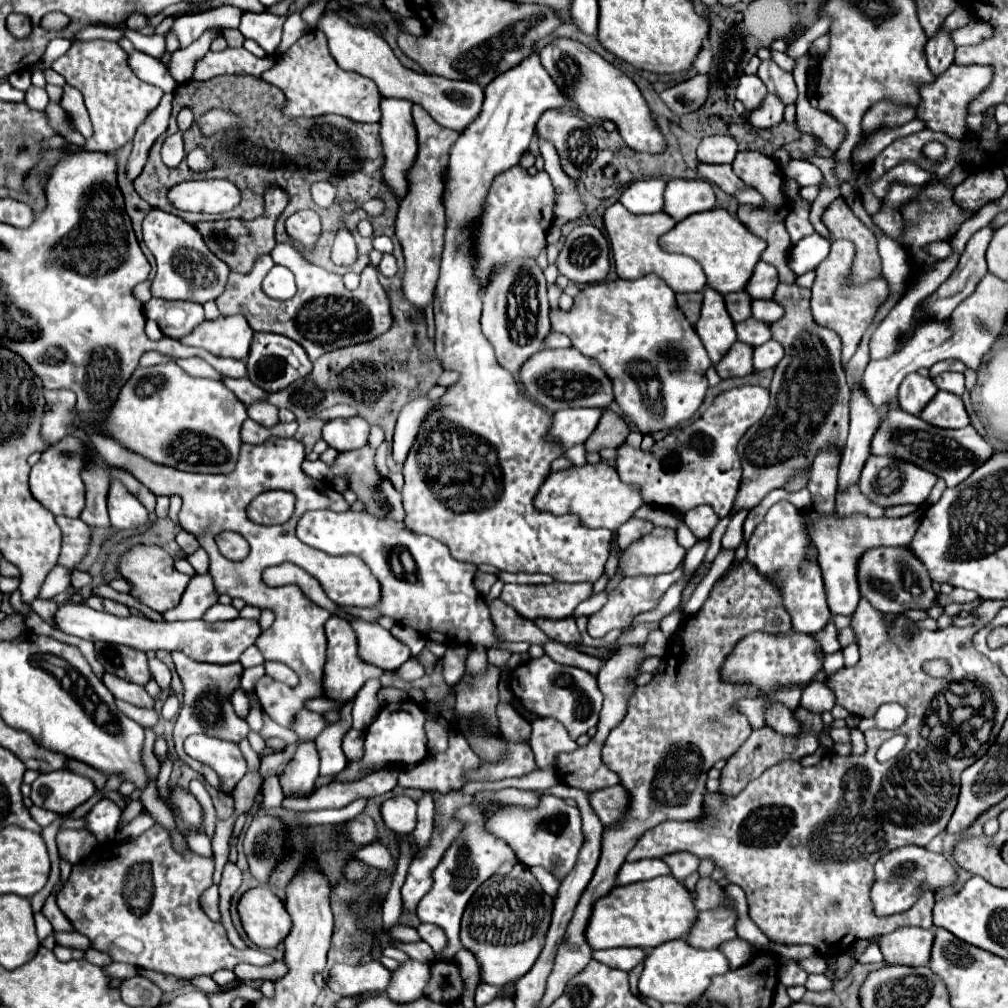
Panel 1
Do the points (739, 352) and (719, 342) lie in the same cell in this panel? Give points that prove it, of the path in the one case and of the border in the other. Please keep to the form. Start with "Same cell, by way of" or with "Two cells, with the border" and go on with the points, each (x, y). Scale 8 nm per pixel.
Two cells, with the border (715, 366), (720, 362), (720, 359), (722, 359), (722, 357), (728, 352), (728, 349), (730, 349), (730, 347), (737, 340)

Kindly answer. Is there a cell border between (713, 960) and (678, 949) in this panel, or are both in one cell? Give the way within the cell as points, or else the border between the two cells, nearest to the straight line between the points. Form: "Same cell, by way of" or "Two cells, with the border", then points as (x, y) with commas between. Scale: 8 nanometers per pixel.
Same cell, by way of (693, 955)

